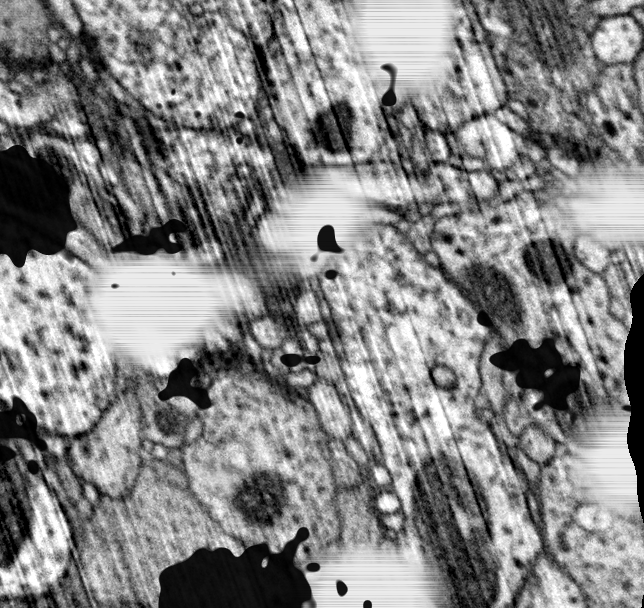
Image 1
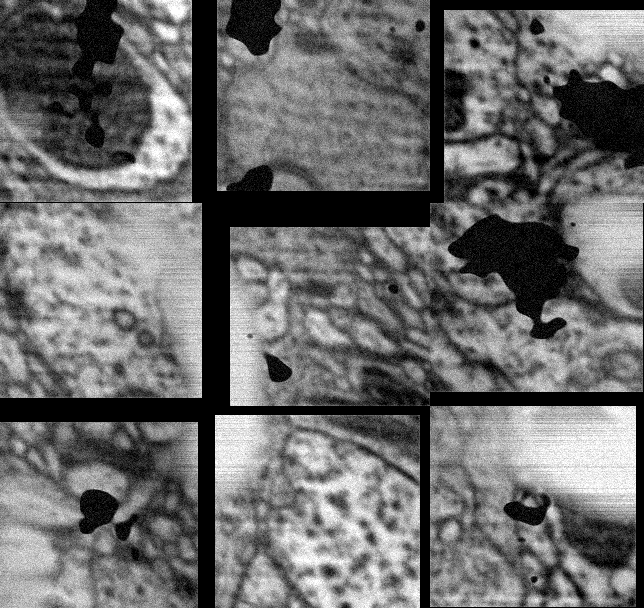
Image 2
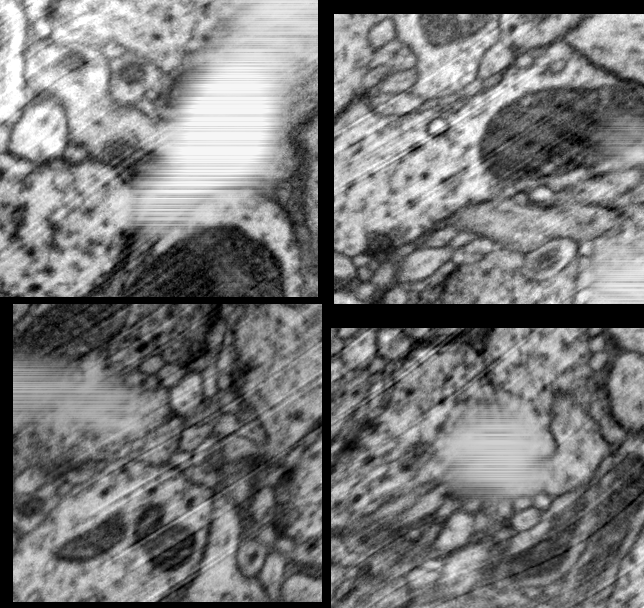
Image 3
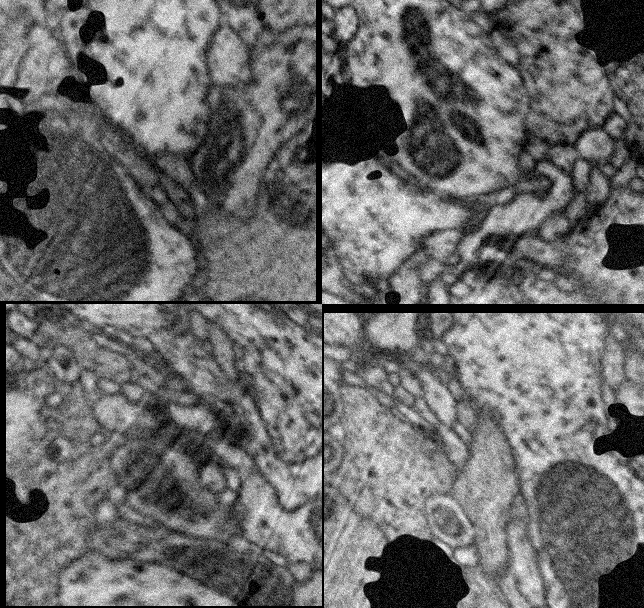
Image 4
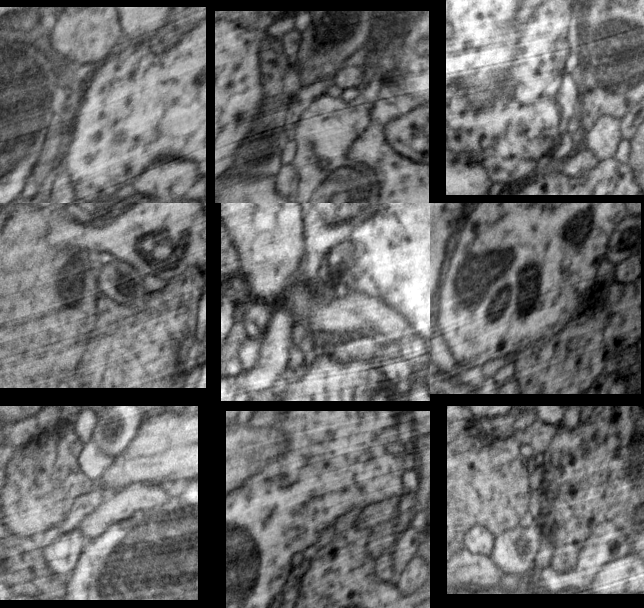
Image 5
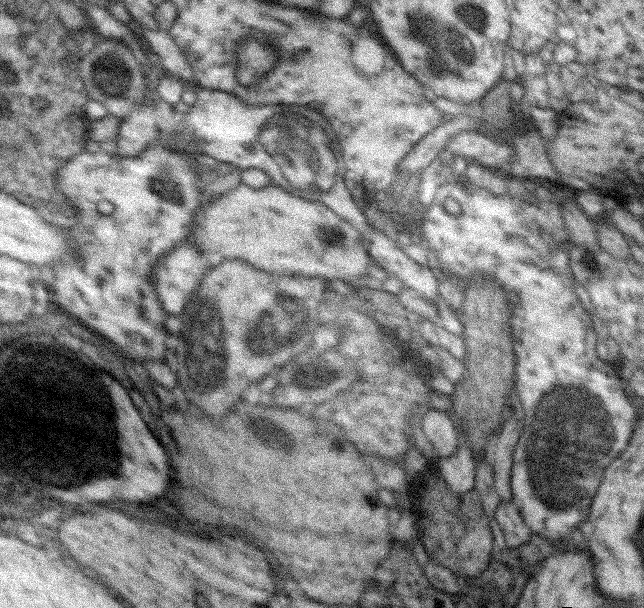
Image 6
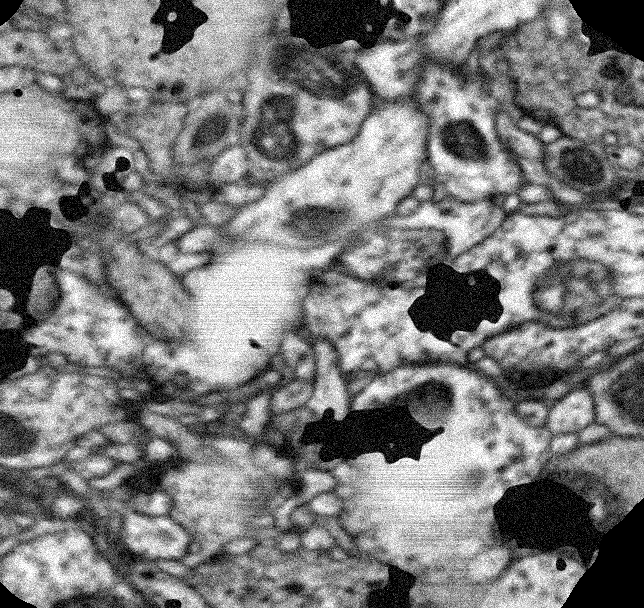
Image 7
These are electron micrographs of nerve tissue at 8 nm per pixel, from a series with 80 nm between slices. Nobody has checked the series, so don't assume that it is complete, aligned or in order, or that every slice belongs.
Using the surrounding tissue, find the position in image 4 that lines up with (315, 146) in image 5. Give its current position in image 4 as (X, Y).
(275, 532)

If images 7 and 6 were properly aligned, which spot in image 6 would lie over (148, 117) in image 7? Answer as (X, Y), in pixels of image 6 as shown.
(371, 430)

